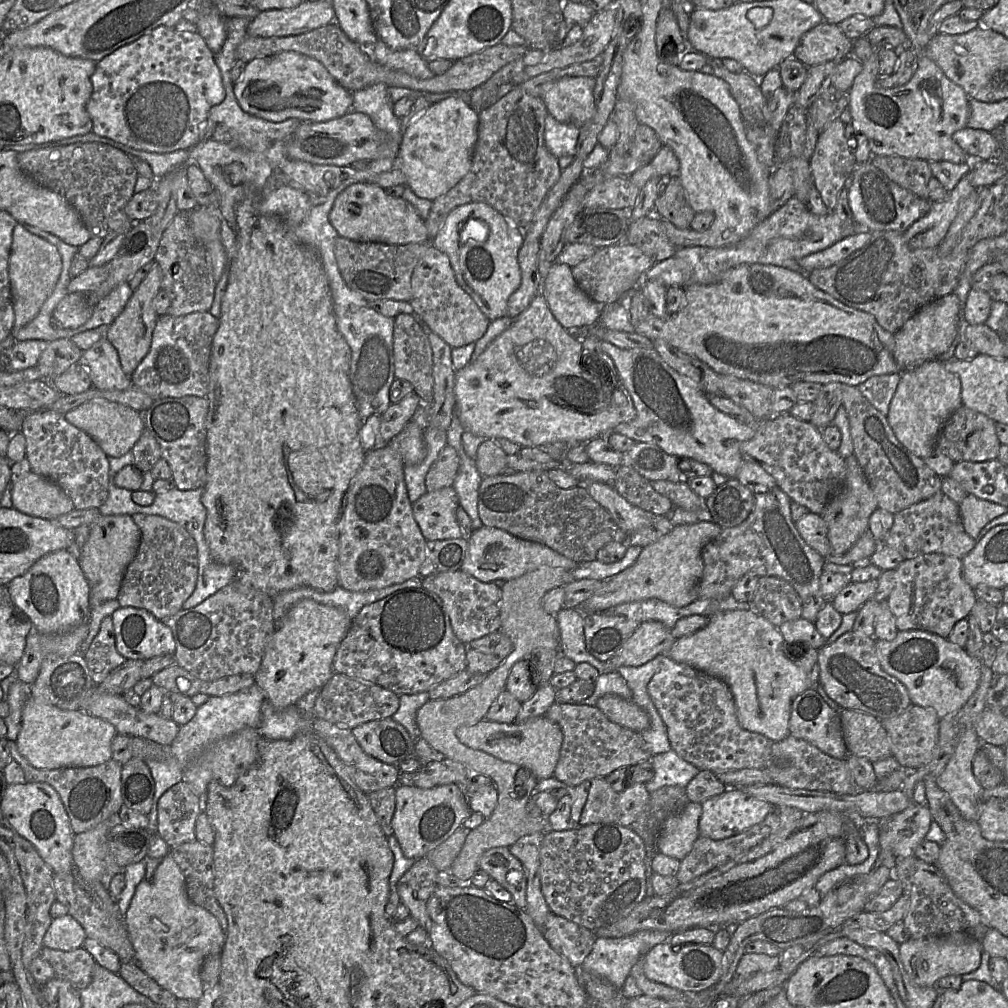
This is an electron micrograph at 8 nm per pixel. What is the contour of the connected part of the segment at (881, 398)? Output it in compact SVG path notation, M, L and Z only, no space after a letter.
M900 373L873 376L857 388L879 412L886 416L900 379Z

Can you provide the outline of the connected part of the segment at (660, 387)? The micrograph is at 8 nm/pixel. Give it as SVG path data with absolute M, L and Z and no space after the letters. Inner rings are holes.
M600 341L601 349L612 358L620 380L628 390L636 409L636 417L633 420L619 424L612 432L623 434L636 442L655 443L666 453L680 459L691 458L705 463L713 470L712 475L718 476L718 480L735 478L744 461L740 445L754 436L755 427L742 423L715 408L706 392L696 382L672 368L655 348L623 349L611 342Z

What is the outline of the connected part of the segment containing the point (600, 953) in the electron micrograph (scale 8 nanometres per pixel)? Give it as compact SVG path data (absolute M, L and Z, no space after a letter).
M643 930L620 938L596 937L590 954L578 967L579 971L596 975L611 983L616 989L621 990L632 967L640 959L643 959L654 946L667 942L673 934L666 931Z

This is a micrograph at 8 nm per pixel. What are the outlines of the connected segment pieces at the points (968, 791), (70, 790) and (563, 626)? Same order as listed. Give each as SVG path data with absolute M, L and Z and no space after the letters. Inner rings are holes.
M974 725L966 727L946 767L935 778L936 785L950 796L961 815L977 822L978 801L984 789L972 772L972 762L981 744Z
M9 740L10 752L22 767L26 782L47 783L59 794L74 834L80 834L93 829L99 823L118 813L123 804L121 790L121 772L123 765L113 759L103 764L90 767L69 767L58 769L35 768L23 757L14 741Z
M563 607L555 615L560 630L559 654L577 663L586 662L597 668L600 674L614 672L610 663L600 661L586 649L584 614L580 609Z

